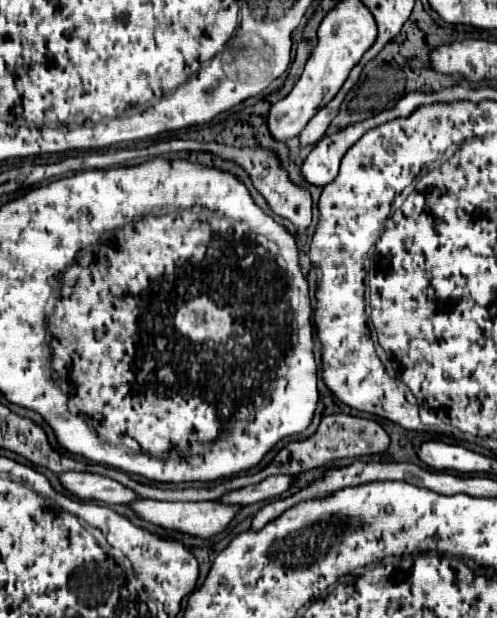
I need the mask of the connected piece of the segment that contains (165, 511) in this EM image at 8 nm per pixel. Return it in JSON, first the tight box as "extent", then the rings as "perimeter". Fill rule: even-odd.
{"extent":[131,499,239,537],"perimeter":[[[139,499],[131,503],[133,511],[143,517],[145,521],[153,523],[153,525],[161,525],[165,529],[173,529],[173,531],[181,531],[181,533],[191,533],[197,537],[211,537],[217,535],[219,531],[223,531],[229,521],[235,517],[235,513],[239,511],[239,507],[233,505],[223,505],[217,501],[195,501],[195,503],[163,503],[163,501],[151,501],[151,499]]]}

